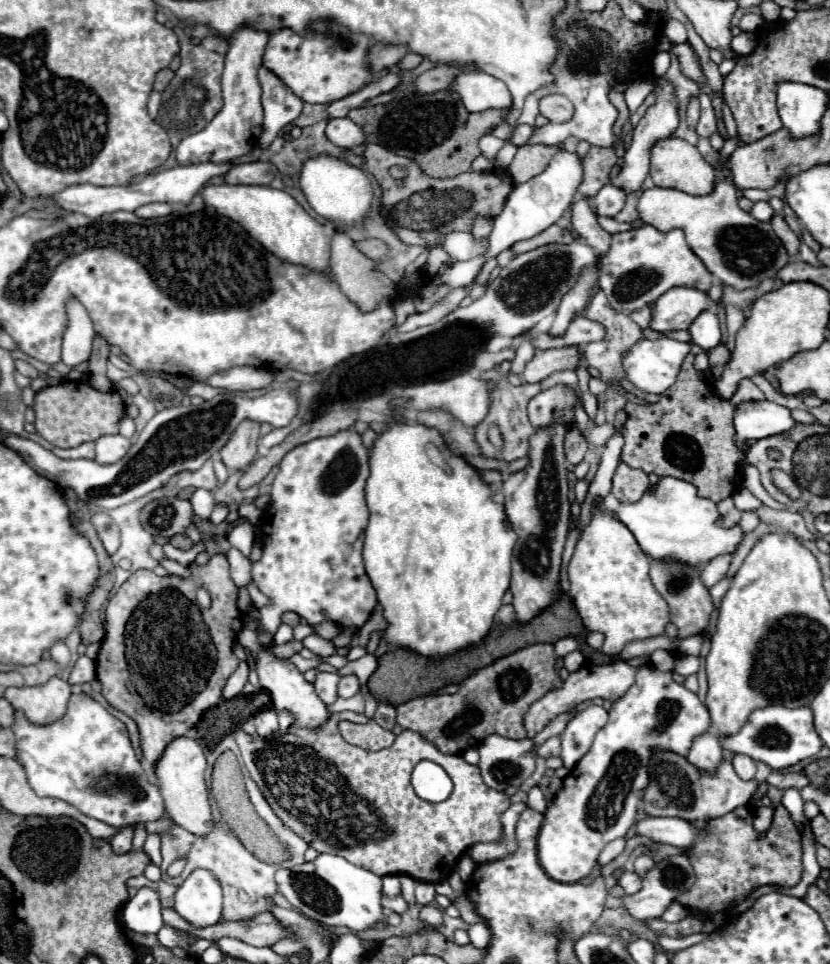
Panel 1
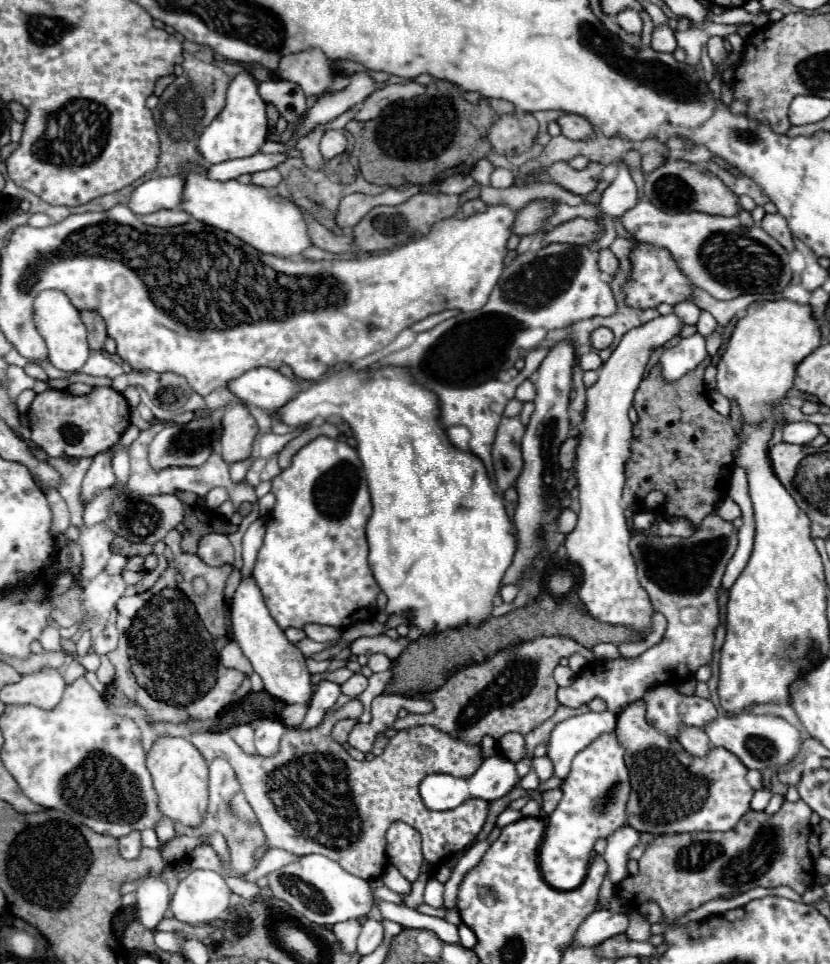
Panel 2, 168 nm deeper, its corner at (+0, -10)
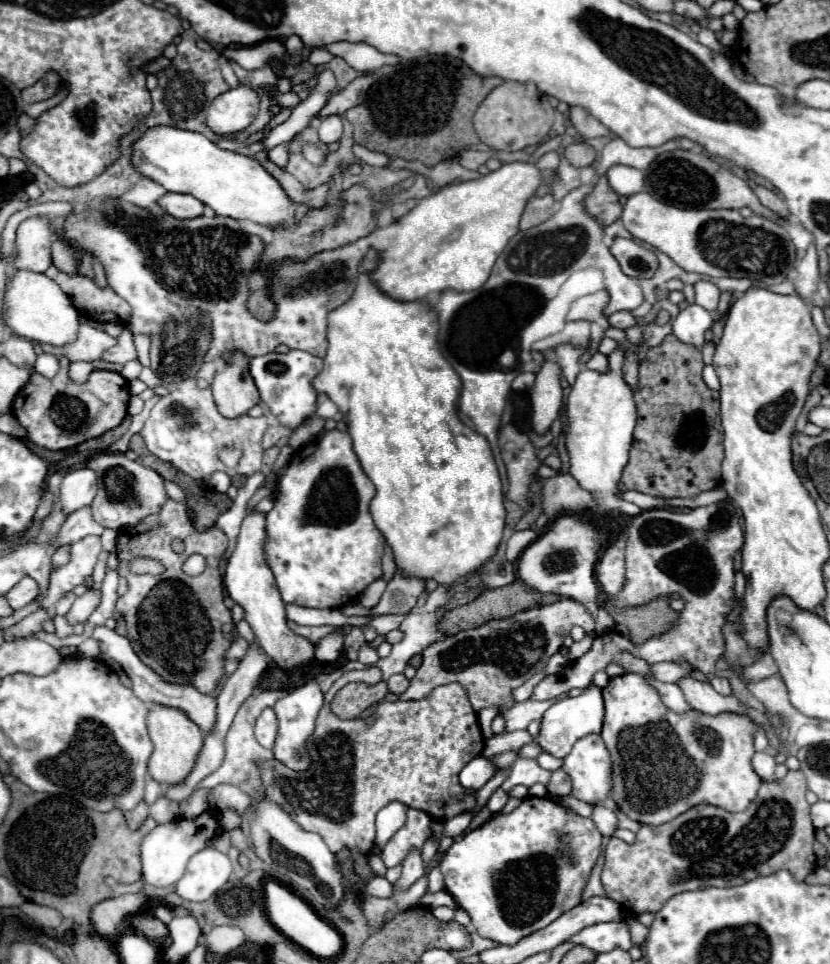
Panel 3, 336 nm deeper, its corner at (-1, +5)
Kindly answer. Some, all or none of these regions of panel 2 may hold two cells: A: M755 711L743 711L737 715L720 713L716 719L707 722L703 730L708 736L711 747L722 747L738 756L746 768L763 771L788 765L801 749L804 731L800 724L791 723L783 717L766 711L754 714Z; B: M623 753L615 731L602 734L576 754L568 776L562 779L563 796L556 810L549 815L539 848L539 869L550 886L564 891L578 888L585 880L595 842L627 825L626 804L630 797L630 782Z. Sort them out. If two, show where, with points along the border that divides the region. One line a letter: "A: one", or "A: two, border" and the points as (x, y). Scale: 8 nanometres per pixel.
A: one
B: one

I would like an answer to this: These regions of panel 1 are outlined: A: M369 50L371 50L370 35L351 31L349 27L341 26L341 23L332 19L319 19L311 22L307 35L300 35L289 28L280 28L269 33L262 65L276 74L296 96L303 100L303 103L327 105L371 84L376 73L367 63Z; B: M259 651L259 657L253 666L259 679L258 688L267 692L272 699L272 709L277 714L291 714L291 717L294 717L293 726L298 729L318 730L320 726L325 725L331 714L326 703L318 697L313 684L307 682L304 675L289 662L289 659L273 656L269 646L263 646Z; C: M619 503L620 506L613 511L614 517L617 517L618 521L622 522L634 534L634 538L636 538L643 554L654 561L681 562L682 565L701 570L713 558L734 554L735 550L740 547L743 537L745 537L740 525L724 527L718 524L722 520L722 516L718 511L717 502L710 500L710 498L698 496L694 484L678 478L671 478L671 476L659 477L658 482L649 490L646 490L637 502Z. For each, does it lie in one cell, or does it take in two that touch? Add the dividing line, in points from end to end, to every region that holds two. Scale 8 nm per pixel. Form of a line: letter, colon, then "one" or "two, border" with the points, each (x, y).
A: one
B: one
C: one

